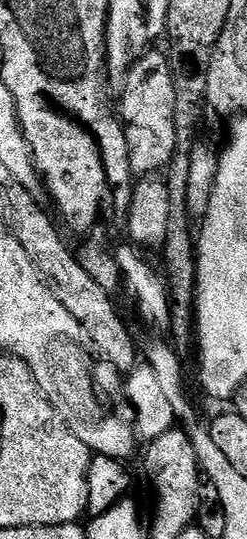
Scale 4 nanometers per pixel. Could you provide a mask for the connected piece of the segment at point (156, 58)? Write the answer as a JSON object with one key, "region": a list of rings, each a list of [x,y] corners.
{"region":[[[150,49],[133,62],[121,91],[119,118],[125,128],[129,160],[134,176],[153,177],[168,168],[177,148],[175,133],[175,85],[169,56],[164,50]]]}

